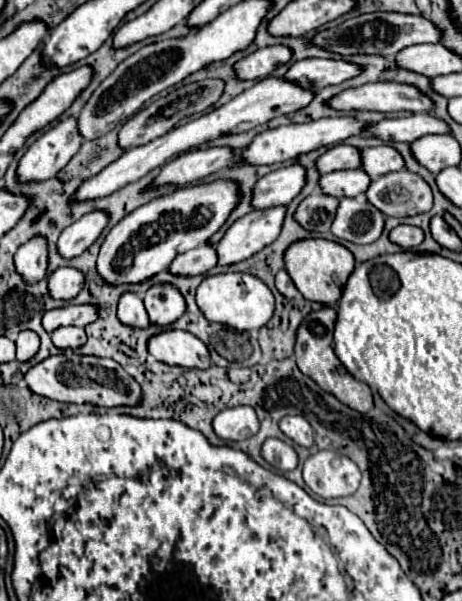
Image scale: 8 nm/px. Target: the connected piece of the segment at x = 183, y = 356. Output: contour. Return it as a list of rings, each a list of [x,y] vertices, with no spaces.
[[[181,329],[161,331],[153,335],[147,341],[147,351],[151,357],[167,365],[197,367],[197,369],[207,369],[211,365],[205,343]]]

